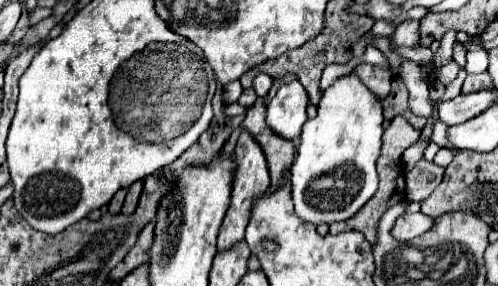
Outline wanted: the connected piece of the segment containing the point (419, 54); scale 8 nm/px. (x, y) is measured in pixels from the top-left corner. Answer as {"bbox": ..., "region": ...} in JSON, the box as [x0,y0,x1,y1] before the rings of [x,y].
{"bbox":[391,41,433,65],"region":[[[391,41],[391,47],[401,55],[403,58],[407,58],[418,65],[430,64],[433,62],[433,52],[430,47],[417,47],[417,48],[407,48],[407,47],[397,47],[394,46]]]}

